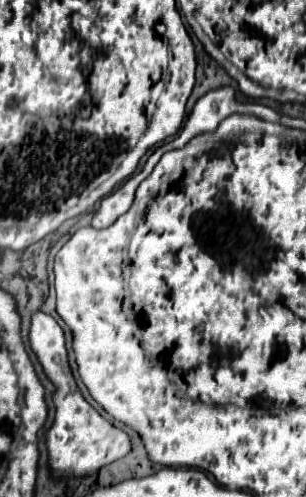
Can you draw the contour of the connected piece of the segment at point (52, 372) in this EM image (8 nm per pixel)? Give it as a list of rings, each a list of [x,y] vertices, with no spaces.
[[[35,312],[31,316],[31,328],[29,328],[29,346],[33,354],[37,356],[39,364],[43,366],[45,376],[53,382],[53,404],[55,404],[55,420],[51,428],[45,434],[45,446],[49,454],[49,470],[53,480],[69,480],[69,478],[85,478],[97,474],[103,466],[123,458],[131,450],[131,442],[127,434],[115,426],[111,426],[105,418],[101,418],[95,408],[85,402],[81,396],[69,362],[67,362],[67,350],[63,340],[61,326],[47,314]]]

